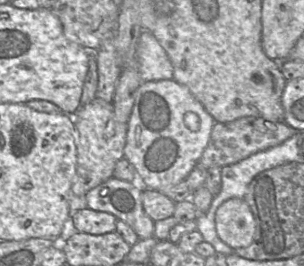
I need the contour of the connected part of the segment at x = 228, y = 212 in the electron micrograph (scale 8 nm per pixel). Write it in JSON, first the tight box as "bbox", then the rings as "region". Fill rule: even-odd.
{"bbox":[215,198,256,249],"region":[[[243,198],[223,202],[215,215],[219,238],[233,249],[249,246],[255,237],[256,221]]]}

